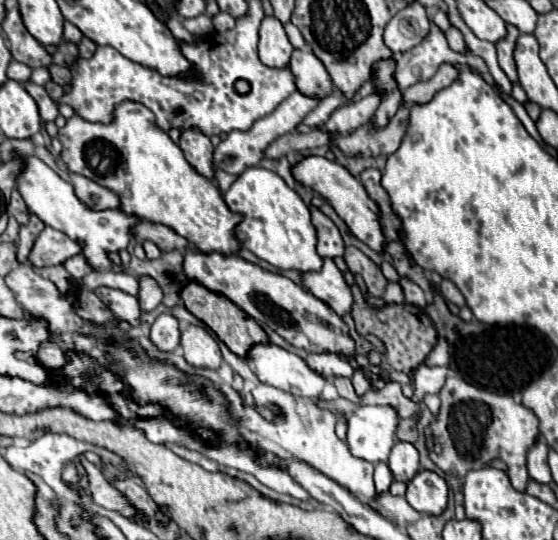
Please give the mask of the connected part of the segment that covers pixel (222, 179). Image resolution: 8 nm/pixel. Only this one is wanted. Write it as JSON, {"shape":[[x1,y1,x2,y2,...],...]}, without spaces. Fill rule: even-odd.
{"shape":[[215,171,215,173,213,173,213,181,215,181,215,185,219,187,221,193,225,193,235,179,237,179,235,175,229,175,229,173,225,173,225,171]]}

